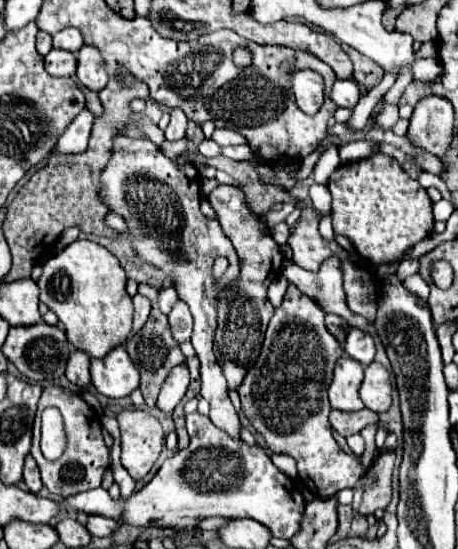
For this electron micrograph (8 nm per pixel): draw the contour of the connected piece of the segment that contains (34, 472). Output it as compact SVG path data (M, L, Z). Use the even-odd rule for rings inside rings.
M30 454L26 456L26 464L24 464L24 482L26 482L28 490L34 492L34 494L37 494L38 492L36 491L40 490L43 486L40 468L36 466L36 460L34 460Z

